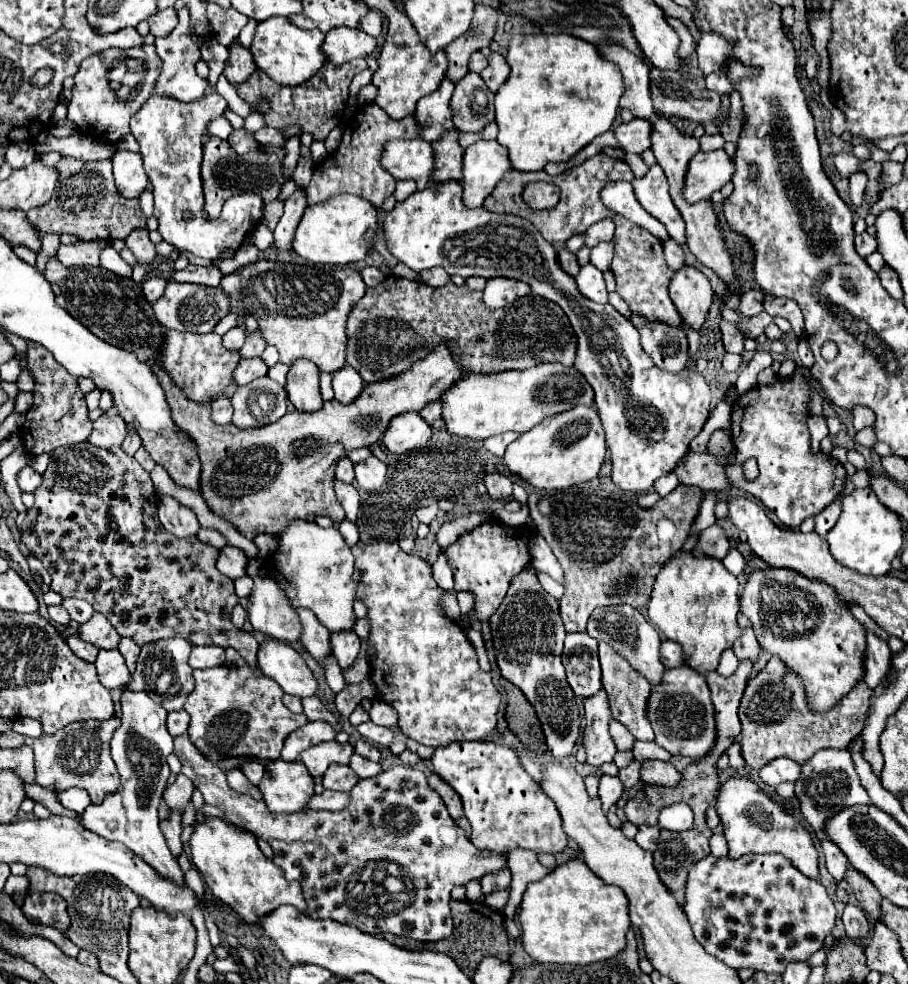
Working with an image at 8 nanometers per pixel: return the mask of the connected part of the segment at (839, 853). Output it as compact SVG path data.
M823 838L821 840L821 848L823 848L823 854L825 854L825 864L827 864L827 870L829 874L839 882L843 880L843 874L845 870L849 868L849 860L847 856L843 854L843 850L837 850L837 846L833 842L829 842L829 838Z

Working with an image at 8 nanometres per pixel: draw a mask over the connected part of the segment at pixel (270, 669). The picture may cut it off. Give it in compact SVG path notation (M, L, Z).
M267 640L259 646L259 668L267 678L273 678L283 692L299 698L317 694L317 678L305 664L303 656L285 642Z

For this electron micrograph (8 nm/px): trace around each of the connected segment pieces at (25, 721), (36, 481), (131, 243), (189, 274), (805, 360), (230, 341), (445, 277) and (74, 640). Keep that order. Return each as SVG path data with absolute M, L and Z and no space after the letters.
M15 718L13 720L13 730L21 732L25 736L33 736L33 738L37 738L37 736L43 734L43 726L35 718Z
M25 466L17 474L17 482L23 492L35 492L37 486L41 484L41 474L37 474L31 466Z
M135 230L133 234L129 234L129 238L125 238L125 246L133 252L139 266L151 268L155 264L155 244L149 240L147 230Z
M189 264L185 270L175 270L173 280L177 282L193 282L193 284L205 284L205 286L219 286L221 272L217 266L193 266Z
M805 336L799 338L797 352L799 352L799 362L801 362L801 366L803 366L803 368L811 368L811 366L813 366L813 354L811 354L811 348L809 348Z
M231 328L225 336L223 336L223 340L225 340L225 346L227 348L231 348L231 350L239 350L241 346L243 346L243 342L245 342L245 330L243 328Z
M441 268L425 270L425 272L421 272L419 276L421 276L421 280L423 280L425 284L435 286L435 288L439 288L439 286L443 286L443 284L449 282L449 274L445 274L445 270L441 270Z
M71 634L71 636L67 636L65 640L67 640L69 648L71 648L81 660L85 660L85 662L95 662L95 658L97 658L97 654L99 654L99 648L97 648L97 646L81 640L77 634Z

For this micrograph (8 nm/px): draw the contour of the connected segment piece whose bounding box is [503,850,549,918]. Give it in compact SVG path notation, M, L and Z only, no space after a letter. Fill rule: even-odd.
M513 850L513 856L507 858L507 866L513 872L513 882L511 882L509 902L507 902L505 910L503 910L503 914L507 918L513 918L519 904L521 904L521 896L523 896L525 886L531 880L539 880L541 876L545 876L549 872L549 868L541 866L537 856L533 852L527 852L527 850Z

